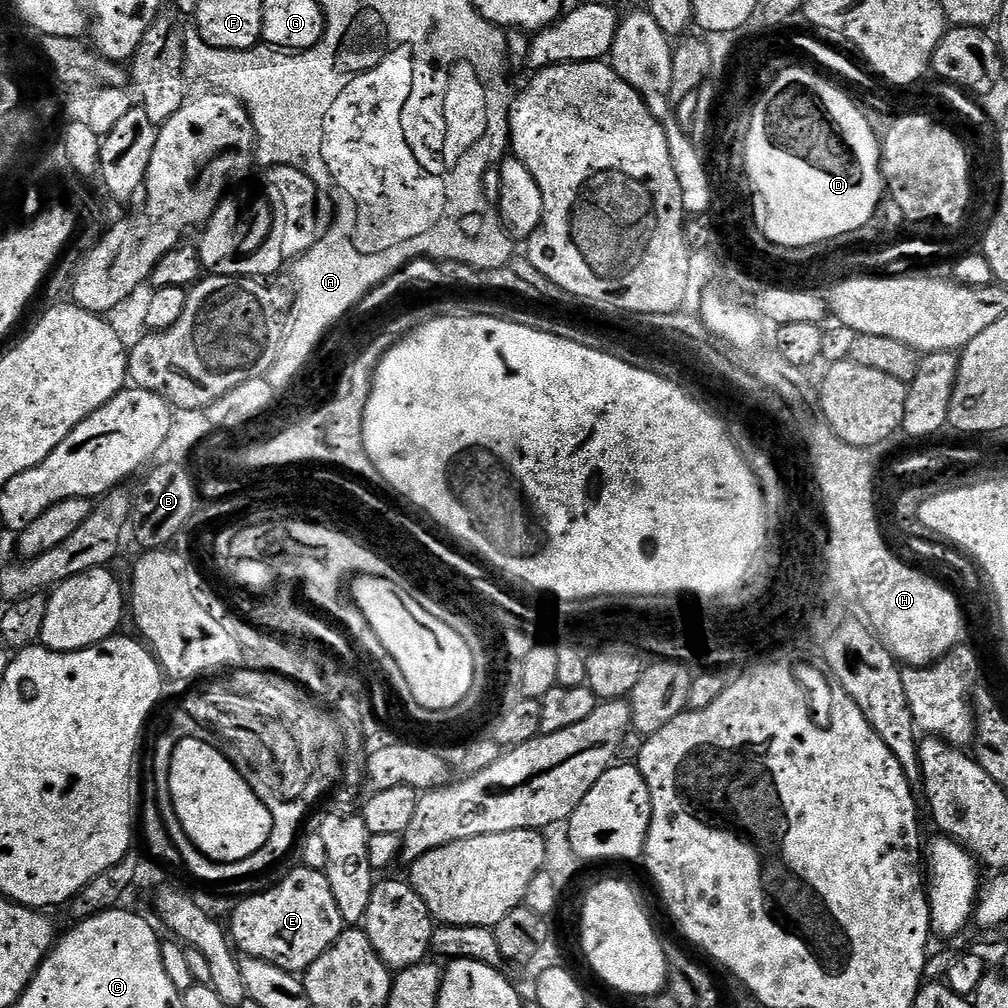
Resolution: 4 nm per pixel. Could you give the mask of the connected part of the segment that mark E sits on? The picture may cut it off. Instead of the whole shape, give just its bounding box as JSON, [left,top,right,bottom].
[230,866,346,974]

